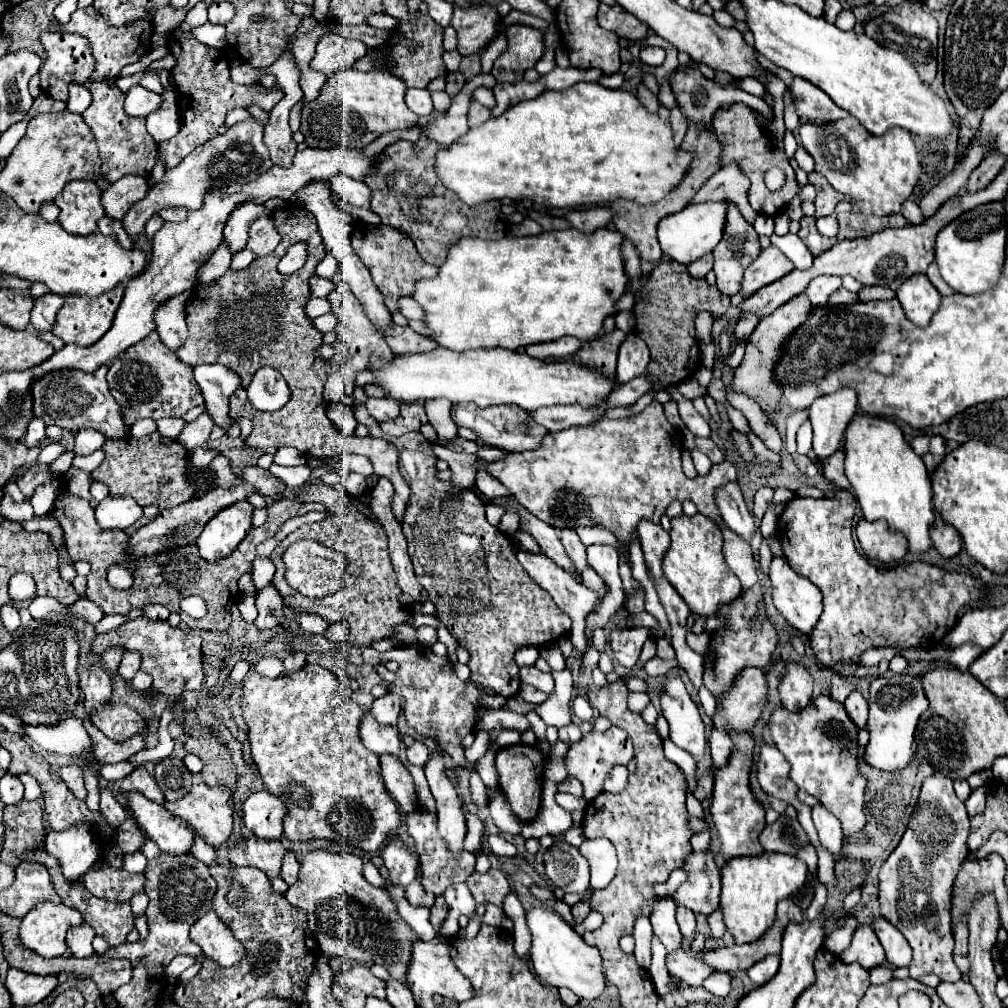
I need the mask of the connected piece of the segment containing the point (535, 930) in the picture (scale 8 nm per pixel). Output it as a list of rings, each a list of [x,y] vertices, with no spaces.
[[[535,905],[527,911],[527,929],[533,935],[531,943],[531,963],[539,981],[551,987],[567,987],[581,999],[597,999],[605,987],[605,977],[601,971],[601,955],[597,947],[591,947],[583,941],[581,935],[573,931],[569,923],[563,921],[553,909],[545,905]]]

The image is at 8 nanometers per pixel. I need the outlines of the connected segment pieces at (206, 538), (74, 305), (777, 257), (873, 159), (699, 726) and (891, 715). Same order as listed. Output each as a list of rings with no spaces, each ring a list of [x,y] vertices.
[[[235,503],[233,507],[225,507],[219,511],[203,529],[197,539],[197,547],[203,559],[217,561],[233,553],[233,549],[245,539],[251,529],[251,503]]]
[[[119,283],[113,287],[113,291],[107,291],[105,295],[89,299],[87,295],[65,295],[63,307],[57,311],[57,319],[53,323],[53,333],[63,341],[63,343],[75,343],[81,347],[89,347],[95,341],[99,341],[111,327],[115,311],[123,299],[125,287]]]
[[[769,245],[767,249],[763,249],[759,253],[759,257],[745,269],[743,275],[743,285],[741,285],[741,295],[743,297],[751,297],[753,293],[757,293],[761,287],[773,283],[775,279],[781,279],[783,275],[787,275],[789,271],[793,271],[793,263],[789,263],[789,259],[773,245]]]
[[[849,115],[845,119],[825,123],[825,125],[803,123],[799,127],[799,135],[801,135],[803,147],[815,159],[815,171],[821,171],[821,175],[833,185],[833,189],[847,195],[849,201],[853,203],[853,215],[849,219],[849,225],[853,229],[857,229],[857,231],[863,229],[871,217],[887,217],[887,215],[899,213],[903,201],[909,199],[909,195],[913,193],[913,189],[915,189],[915,185],[919,181],[921,163],[919,163],[917,147],[915,147],[915,141],[913,141],[911,133],[901,129],[901,127],[889,129],[885,135],[875,137],[855,117]]]
[[[669,677],[661,693],[663,715],[671,725],[671,741],[685,749],[695,761],[701,761],[705,755],[705,727],[699,715],[697,705],[689,697],[683,681],[679,677]]]
[[[897,673],[887,677],[877,677],[871,681],[869,689],[869,721],[867,729],[871,739],[865,747],[865,761],[881,771],[895,771],[909,765],[913,759],[913,735],[921,713],[927,711],[929,701],[925,699],[923,683],[919,675]]]

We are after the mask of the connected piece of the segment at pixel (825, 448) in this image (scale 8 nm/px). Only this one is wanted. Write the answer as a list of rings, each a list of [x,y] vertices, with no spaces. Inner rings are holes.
[[[839,389],[813,401],[809,419],[813,423],[813,451],[819,459],[827,459],[839,449],[843,433],[855,413],[857,395],[853,389]]]

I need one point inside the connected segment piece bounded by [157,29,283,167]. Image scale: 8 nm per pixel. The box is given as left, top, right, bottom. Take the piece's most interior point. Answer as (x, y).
(201, 75)

